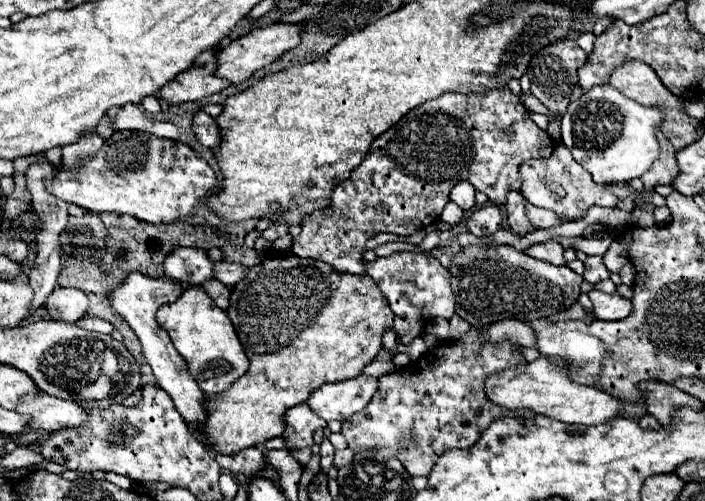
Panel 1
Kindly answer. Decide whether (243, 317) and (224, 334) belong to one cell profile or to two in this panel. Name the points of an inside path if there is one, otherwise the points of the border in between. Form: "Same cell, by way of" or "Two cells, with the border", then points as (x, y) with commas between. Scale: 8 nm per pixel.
Two cells, with the border (206, 397), (224, 392), (249, 369), (249, 359), (241, 346), (241, 341), (226, 311)

